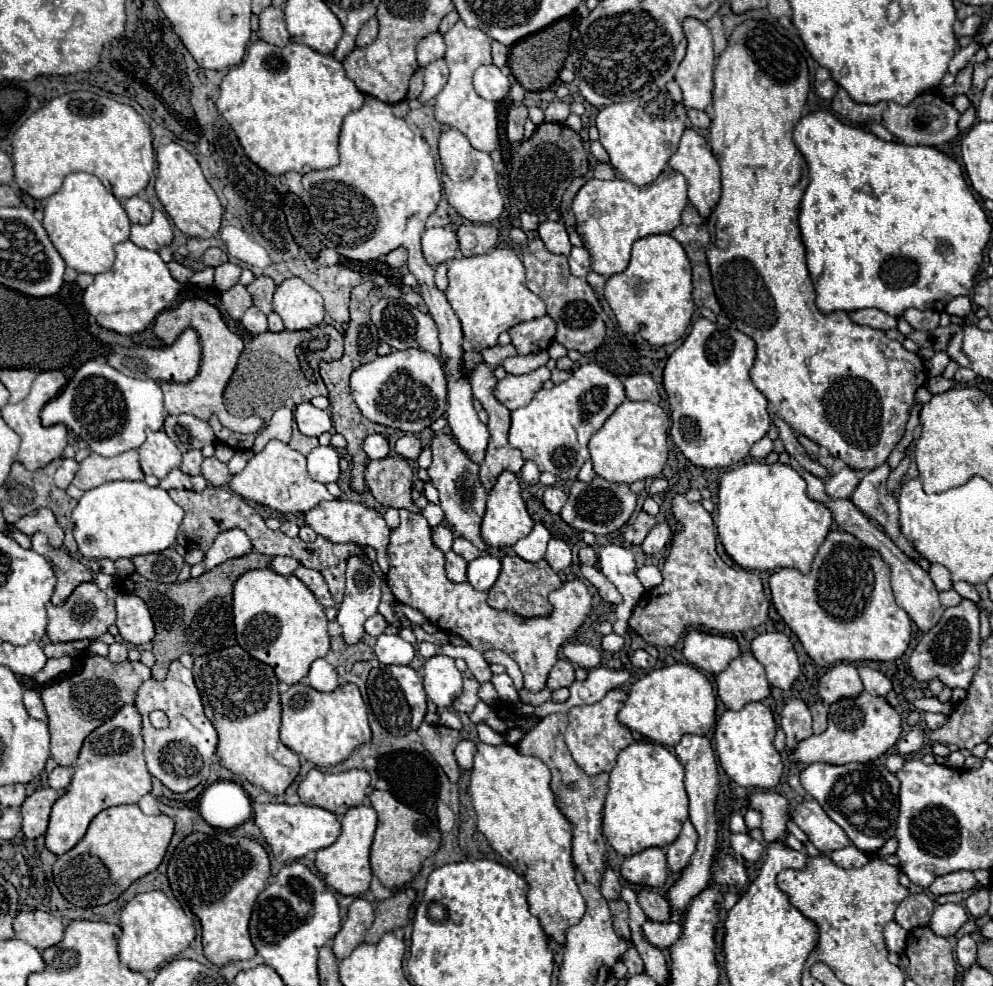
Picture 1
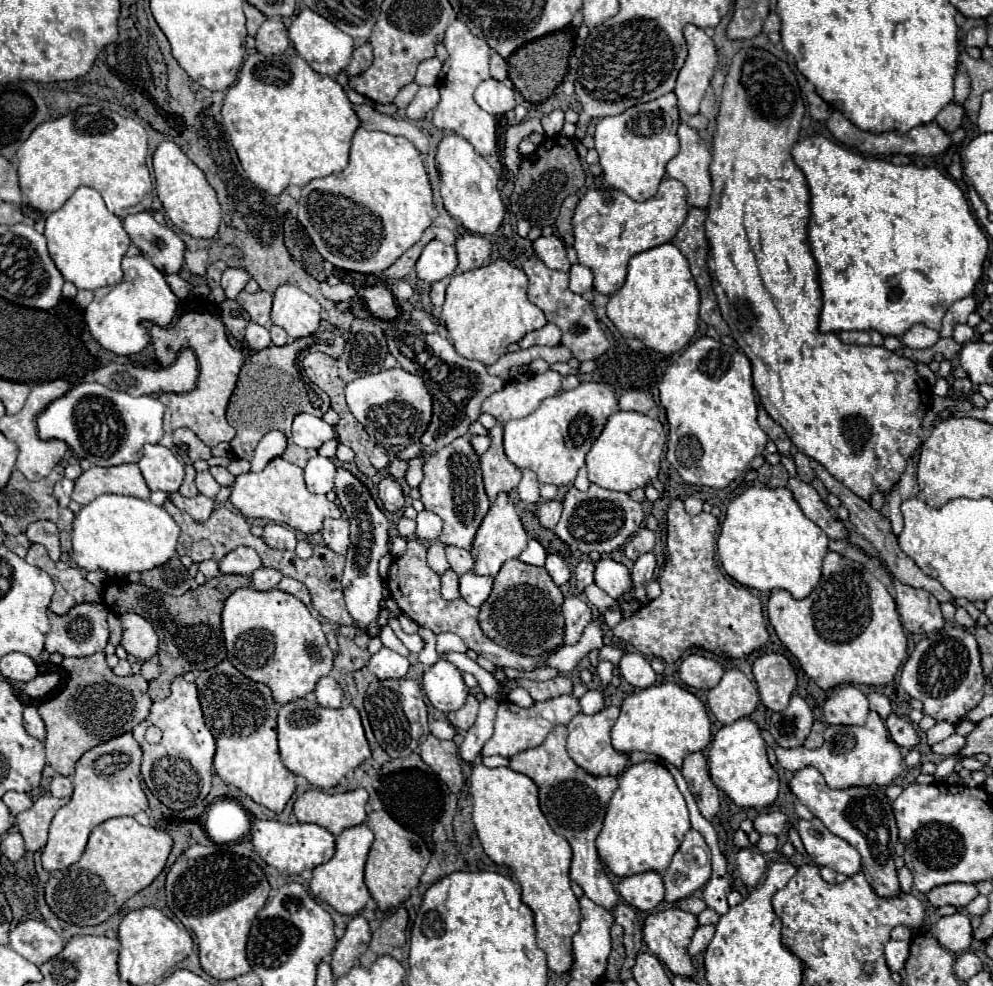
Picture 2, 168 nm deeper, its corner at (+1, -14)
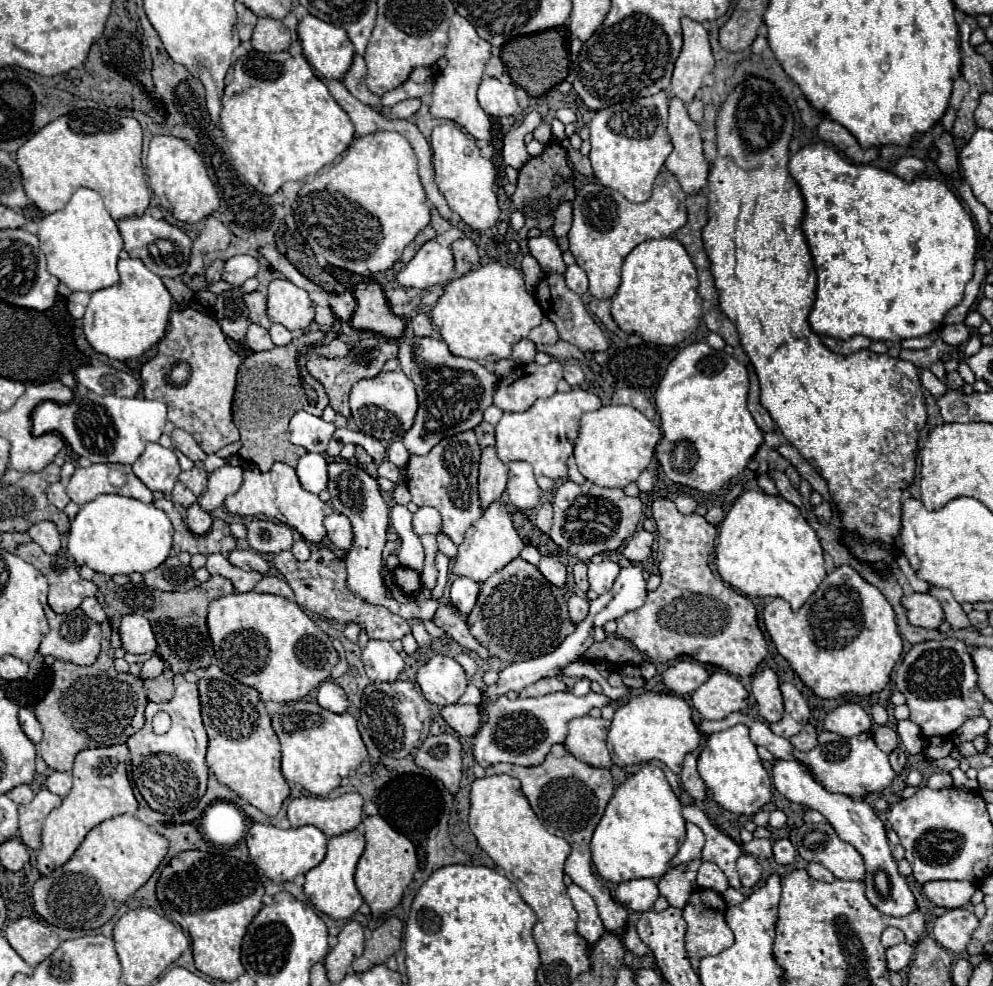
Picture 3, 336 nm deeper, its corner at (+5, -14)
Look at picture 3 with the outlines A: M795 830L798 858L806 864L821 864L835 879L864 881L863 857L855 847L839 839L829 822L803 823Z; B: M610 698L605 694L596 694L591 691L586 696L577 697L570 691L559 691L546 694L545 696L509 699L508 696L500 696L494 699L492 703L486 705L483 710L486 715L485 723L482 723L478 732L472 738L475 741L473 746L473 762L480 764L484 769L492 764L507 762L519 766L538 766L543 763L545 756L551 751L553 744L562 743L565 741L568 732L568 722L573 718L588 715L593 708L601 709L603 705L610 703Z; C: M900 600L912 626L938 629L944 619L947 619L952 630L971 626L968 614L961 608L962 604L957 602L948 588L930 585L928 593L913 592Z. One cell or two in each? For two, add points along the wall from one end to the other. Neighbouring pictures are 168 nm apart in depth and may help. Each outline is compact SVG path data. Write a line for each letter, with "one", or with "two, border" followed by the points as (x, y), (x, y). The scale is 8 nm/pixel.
A: one
B: one
C: two, border (928, 593), (940, 604), (945, 618)

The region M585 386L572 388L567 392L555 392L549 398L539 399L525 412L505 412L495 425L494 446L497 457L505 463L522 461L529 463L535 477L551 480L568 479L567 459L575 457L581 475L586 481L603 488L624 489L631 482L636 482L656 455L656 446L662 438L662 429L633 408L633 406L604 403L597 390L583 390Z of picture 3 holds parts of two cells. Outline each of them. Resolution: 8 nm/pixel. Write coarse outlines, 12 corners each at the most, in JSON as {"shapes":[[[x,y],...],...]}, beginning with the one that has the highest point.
{"shapes":[[[585,386],[505,412],[494,446],[535,477],[568,479],[583,414],[603,400]],[[633,406],[581,416],[573,455],[586,481],[624,489],[662,429]]]}

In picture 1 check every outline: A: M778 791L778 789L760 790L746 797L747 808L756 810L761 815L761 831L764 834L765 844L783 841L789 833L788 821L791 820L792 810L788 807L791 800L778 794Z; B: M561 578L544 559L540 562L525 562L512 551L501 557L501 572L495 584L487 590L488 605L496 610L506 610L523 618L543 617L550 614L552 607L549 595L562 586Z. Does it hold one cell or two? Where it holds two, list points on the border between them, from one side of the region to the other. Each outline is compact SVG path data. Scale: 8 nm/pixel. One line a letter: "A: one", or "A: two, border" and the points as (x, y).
A: one
B: one

